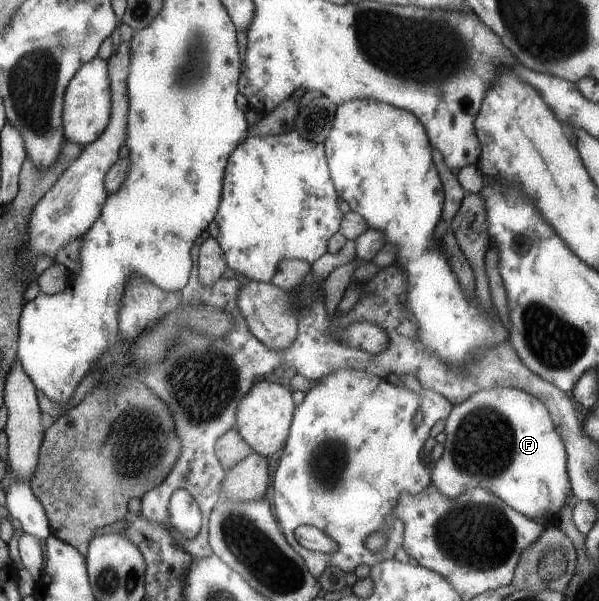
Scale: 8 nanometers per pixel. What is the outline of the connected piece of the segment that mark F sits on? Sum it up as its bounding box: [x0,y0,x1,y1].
[432,387,571,526]

